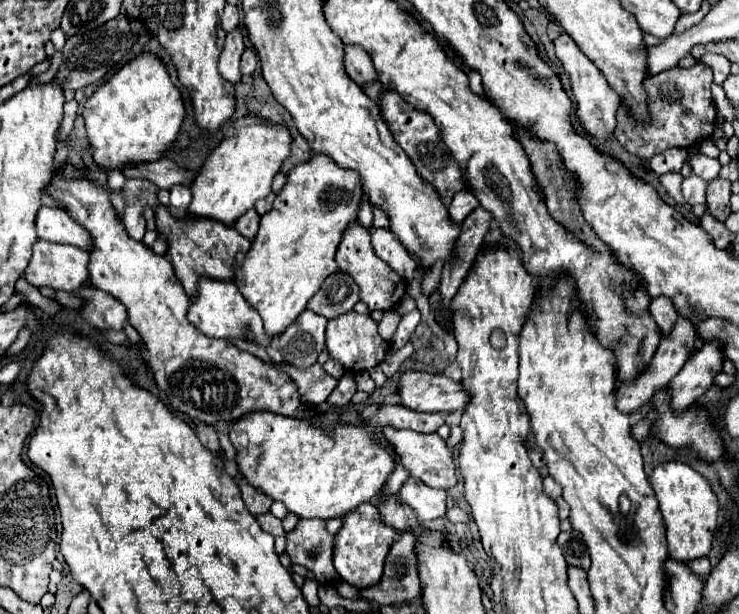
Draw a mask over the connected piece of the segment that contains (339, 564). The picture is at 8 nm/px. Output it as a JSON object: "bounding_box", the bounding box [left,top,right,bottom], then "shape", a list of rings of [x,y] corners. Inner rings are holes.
{"bounding_box":[333,503,399,589],"shape":[[[373,503],[359,505],[353,513],[347,513],[341,531],[335,535],[335,549],[333,549],[333,563],[341,579],[357,589],[377,585],[377,581],[381,581],[383,561],[397,537],[399,531],[381,521],[381,513]]]}

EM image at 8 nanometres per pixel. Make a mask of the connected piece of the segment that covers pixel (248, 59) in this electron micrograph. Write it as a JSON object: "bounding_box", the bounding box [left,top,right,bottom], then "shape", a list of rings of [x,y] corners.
{"bounding_box":[241,49,257,75],"shape":[[[245,49],[243,57],[241,57],[241,73],[243,73],[243,75],[251,75],[251,73],[255,71],[255,67],[257,67],[257,57],[255,57],[255,53],[253,53],[251,49]]]}

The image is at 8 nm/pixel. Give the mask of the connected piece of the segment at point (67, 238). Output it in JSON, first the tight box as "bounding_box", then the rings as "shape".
{"bounding_box":[35,207,91,251],"shape":[[[41,207],[37,213],[35,231],[37,231],[37,237],[45,241],[69,243],[87,251],[91,249],[89,233],[59,207]]]}

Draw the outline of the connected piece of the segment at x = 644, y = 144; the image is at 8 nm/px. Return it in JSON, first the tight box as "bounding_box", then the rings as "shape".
{"bounding_box":[615,63,715,161],"shape":[[[695,63],[689,69],[673,67],[659,75],[645,79],[645,89],[649,93],[649,111],[651,111],[651,125],[635,123],[627,111],[621,107],[617,111],[617,127],[615,137],[617,141],[635,157],[649,161],[653,155],[663,153],[671,147],[691,147],[709,139],[715,129],[715,105],[711,99],[711,83],[713,73],[711,67],[705,63]]]}

